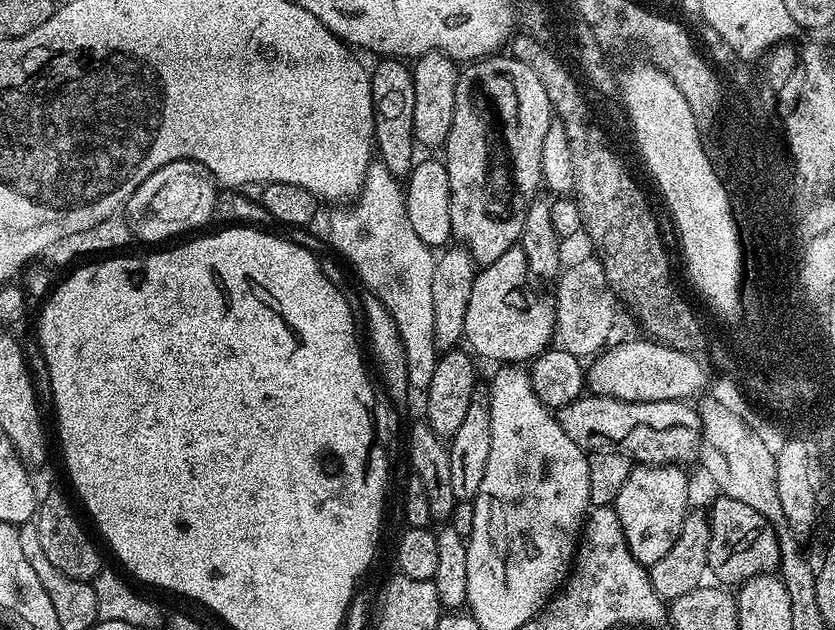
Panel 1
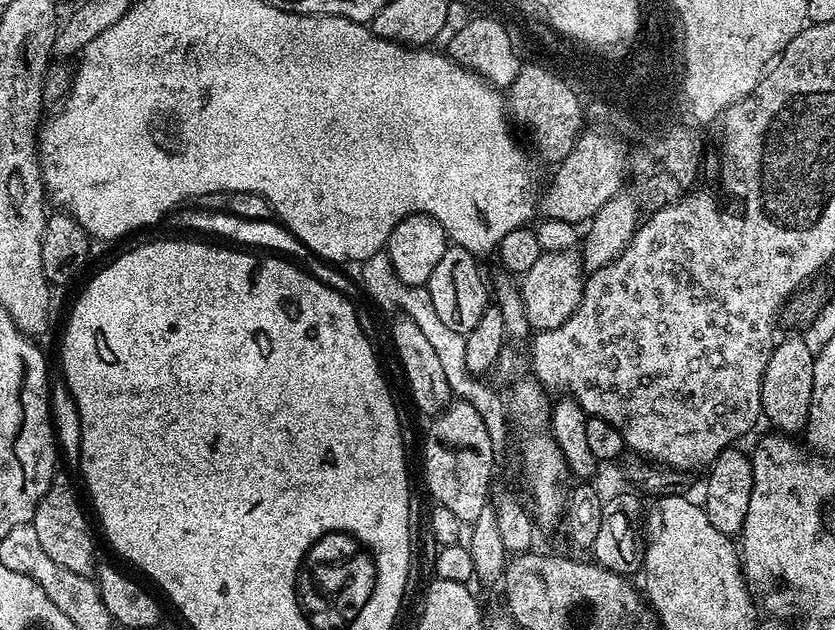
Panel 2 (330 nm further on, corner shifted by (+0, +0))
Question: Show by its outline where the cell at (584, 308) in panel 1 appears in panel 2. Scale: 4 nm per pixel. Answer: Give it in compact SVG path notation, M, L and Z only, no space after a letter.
M574 250L541 253L534 266L523 275L520 282L523 308L529 327L535 331L557 329L581 304L584 296L584 269L581 255Z

